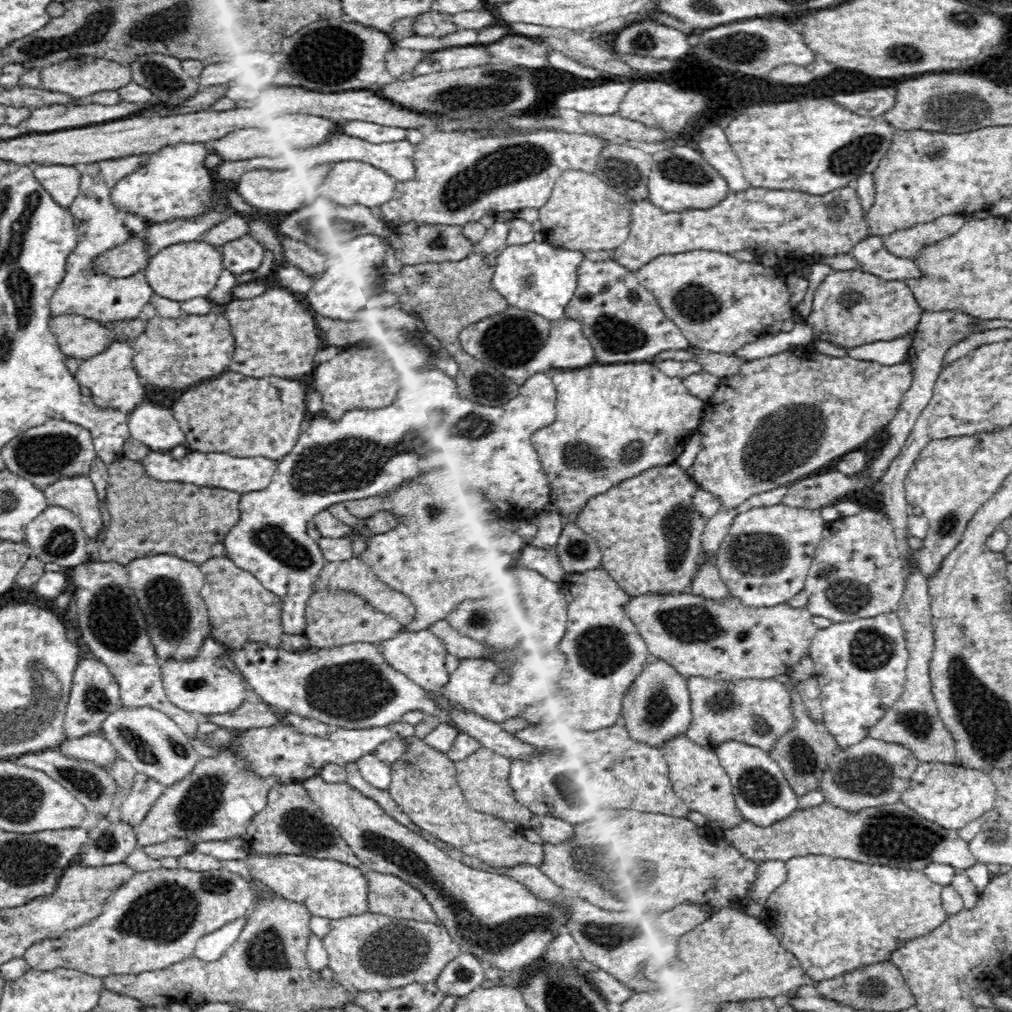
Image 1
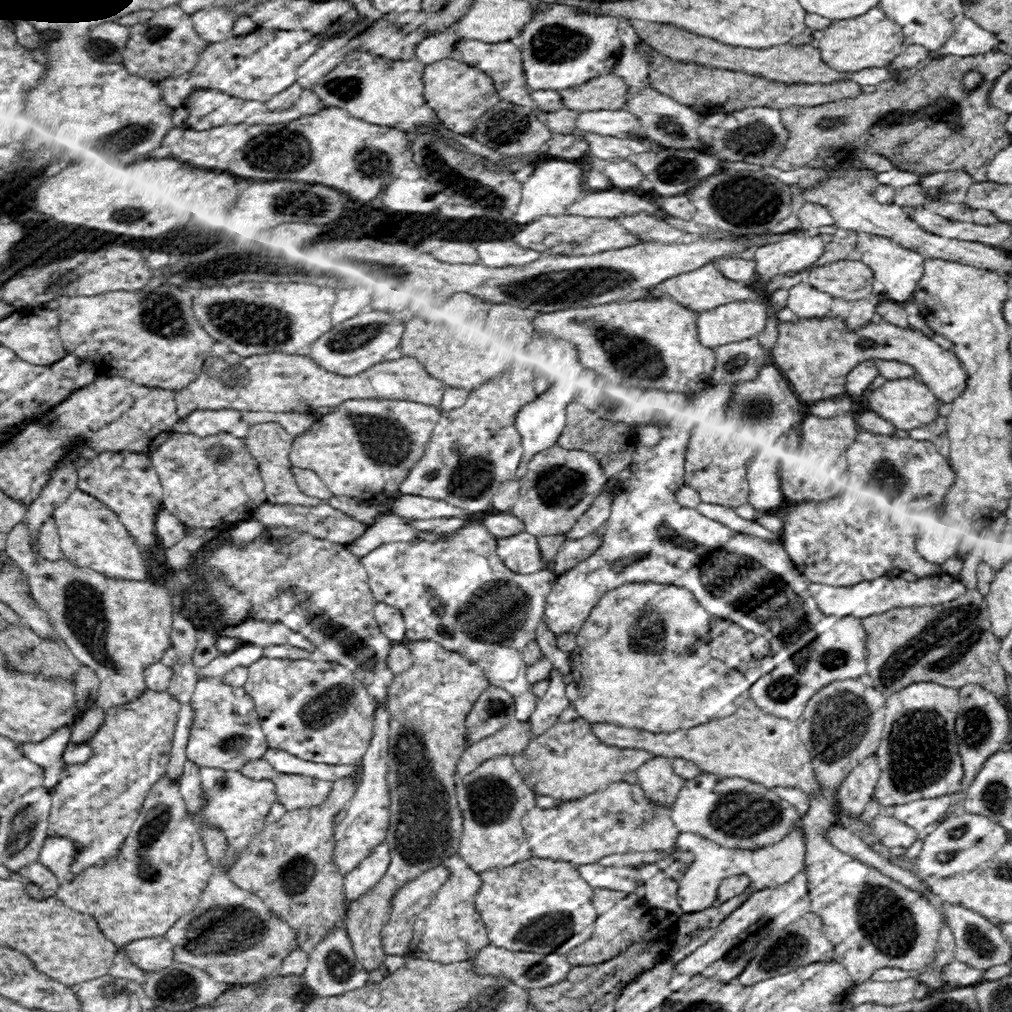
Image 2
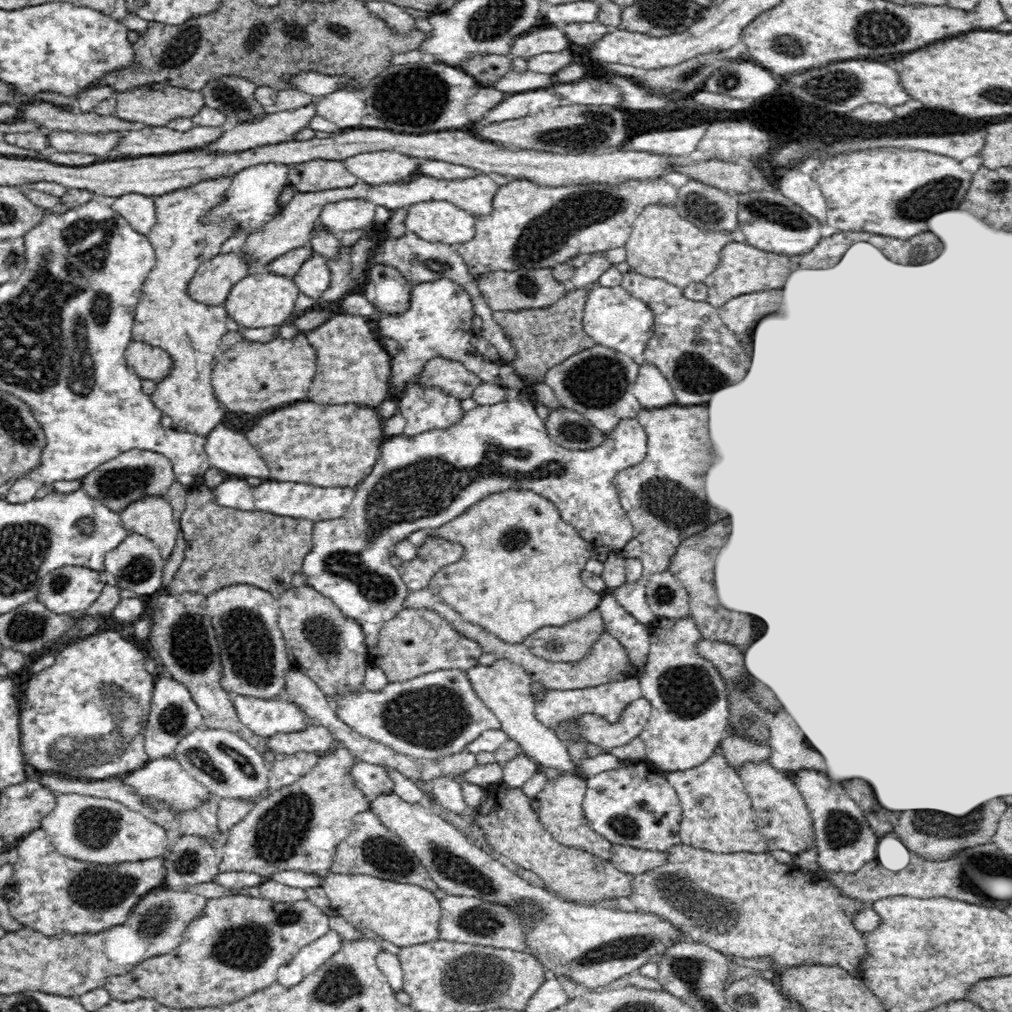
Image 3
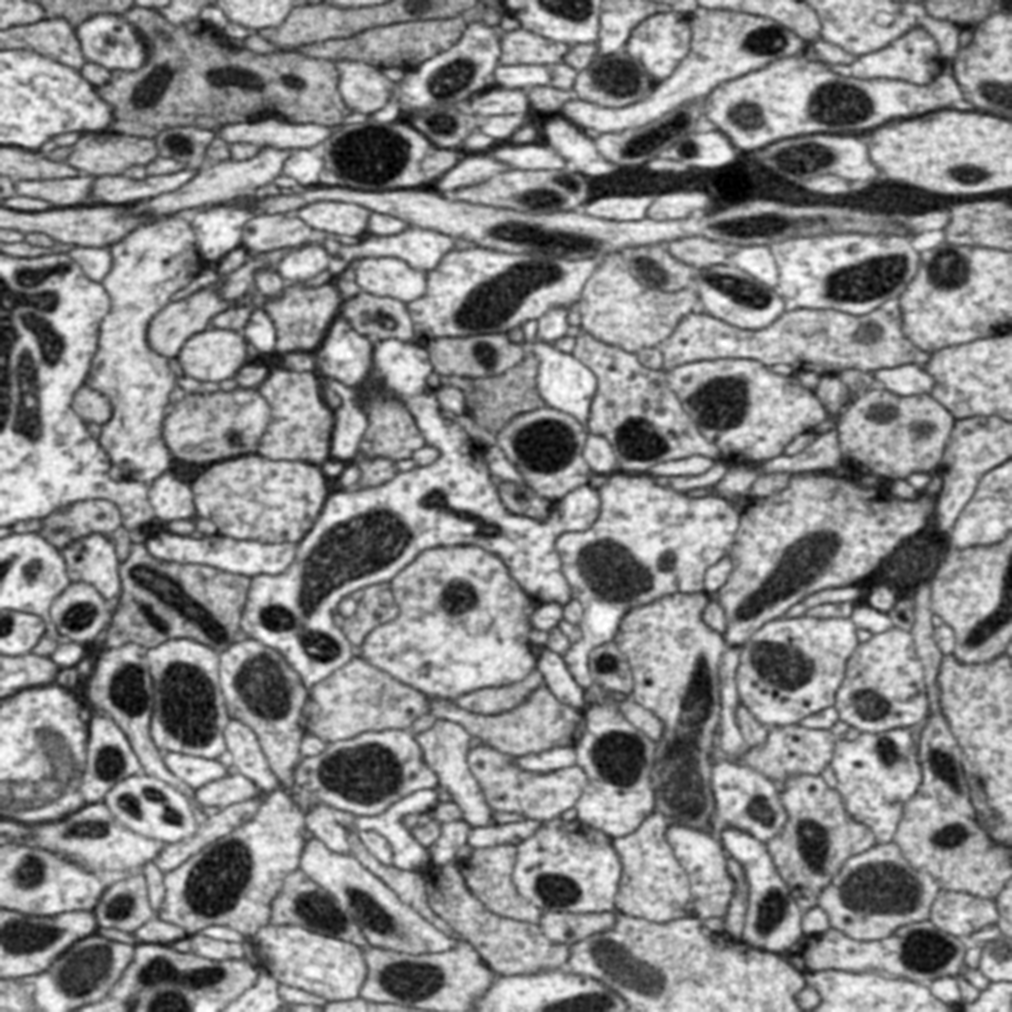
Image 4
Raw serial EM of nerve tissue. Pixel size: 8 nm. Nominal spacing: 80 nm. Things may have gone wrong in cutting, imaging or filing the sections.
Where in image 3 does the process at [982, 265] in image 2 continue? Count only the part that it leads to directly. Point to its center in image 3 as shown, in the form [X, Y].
[278, 126]

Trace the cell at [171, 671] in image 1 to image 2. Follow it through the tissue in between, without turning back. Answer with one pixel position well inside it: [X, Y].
[916, 814]

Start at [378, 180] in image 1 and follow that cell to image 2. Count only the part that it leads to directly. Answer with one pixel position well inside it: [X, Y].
[735, 322]

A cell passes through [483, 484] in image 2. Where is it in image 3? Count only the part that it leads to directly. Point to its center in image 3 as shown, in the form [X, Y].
[692, 345]

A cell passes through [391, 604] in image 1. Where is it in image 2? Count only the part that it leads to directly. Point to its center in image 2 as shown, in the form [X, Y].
[568, 763]

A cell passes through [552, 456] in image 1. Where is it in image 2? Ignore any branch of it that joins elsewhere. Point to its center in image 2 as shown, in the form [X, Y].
[453, 589]

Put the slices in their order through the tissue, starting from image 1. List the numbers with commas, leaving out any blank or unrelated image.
1, 3, 4, 2

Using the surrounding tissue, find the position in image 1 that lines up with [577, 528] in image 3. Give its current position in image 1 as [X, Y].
[488, 487]

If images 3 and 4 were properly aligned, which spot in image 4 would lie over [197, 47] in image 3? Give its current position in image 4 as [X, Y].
[158, 98]

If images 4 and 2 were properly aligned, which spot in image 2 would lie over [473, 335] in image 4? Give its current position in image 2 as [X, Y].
[641, 383]

